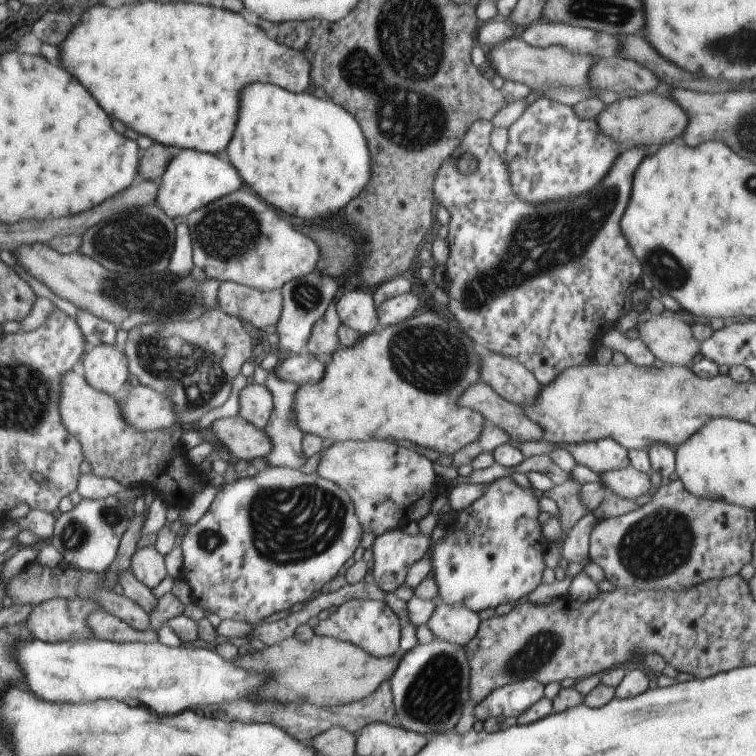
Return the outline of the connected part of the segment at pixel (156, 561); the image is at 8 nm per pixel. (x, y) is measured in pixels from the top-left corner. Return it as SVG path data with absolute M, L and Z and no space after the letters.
M154 545L138 548L132 554L129 571L134 574L138 582L142 582L146 588L151 589L156 588L168 575L164 557Z

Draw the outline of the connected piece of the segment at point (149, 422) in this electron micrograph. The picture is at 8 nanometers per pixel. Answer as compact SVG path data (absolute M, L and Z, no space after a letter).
M143 384L132 386L128 396L118 400L120 412L130 428L140 432L153 430L171 430L176 423L174 402L166 394L158 394L156 390Z

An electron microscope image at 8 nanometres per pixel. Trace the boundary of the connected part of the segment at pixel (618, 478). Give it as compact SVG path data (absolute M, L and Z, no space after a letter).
M628 465L625 469L602 472L598 475L600 484L604 488L610 488L614 496L618 498L636 499L642 494L651 492L652 489L648 473L644 474L632 465Z

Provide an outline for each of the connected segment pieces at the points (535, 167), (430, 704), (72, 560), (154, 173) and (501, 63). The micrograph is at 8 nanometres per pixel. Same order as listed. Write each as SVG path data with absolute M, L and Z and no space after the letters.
M540 97L507 129L506 164L513 193L530 204L581 196L597 188L623 151L598 130L596 119L578 118L574 108Z
M438 638L428 644L418 644L401 656L390 684L394 708L396 708L395 723L418 734L435 735L452 731L458 724L458 720L462 718L462 714L469 710L471 704L470 694L468 694L470 667L464 647L438 640Z
M115 495L105 499L82 498L72 510L56 519L53 534L47 543L54 546L70 566L101 574L114 562L120 538L128 523L126 508Z
M153 142L152 146L140 152L138 160L138 176L142 180L157 181L162 178L166 172L170 160L174 158L177 148L164 146L163 144Z
M520 33L512 35L504 42L496 43L490 50L490 68L504 80L520 82L528 88L539 90L560 86L586 86L590 84L590 68L594 66L593 56L574 54L560 46L536 48L526 44Z

